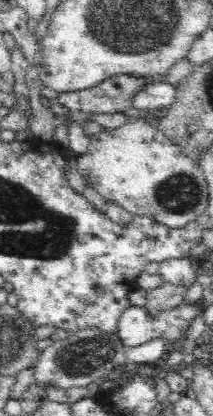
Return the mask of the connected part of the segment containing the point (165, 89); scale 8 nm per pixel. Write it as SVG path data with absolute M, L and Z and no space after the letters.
M167 81L149 82L140 93L133 97L133 106L152 113L159 109L168 109L175 102L176 96L176 85Z

